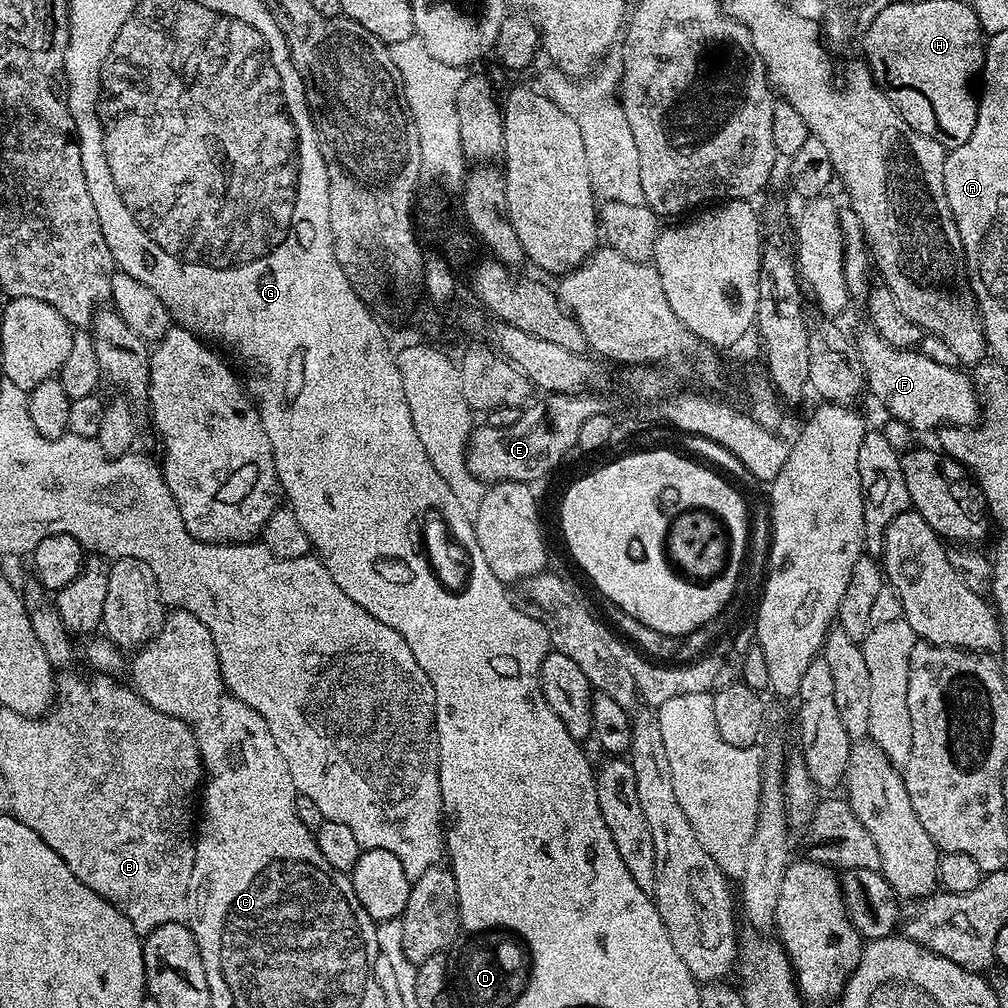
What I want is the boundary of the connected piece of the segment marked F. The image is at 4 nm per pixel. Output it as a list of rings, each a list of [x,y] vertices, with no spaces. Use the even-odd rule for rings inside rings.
[[[865,330],[858,340],[858,355],[864,368],[864,379],[867,391],[876,395],[876,400],[885,408],[887,415],[908,424],[917,433],[927,428],[937,429],[939,426],[972,426],[977,423],[982,412],[982,404],[976,394],[976,385],[971,375],[959,367],[952,368],[951,363],[934,362],[926,353],[911,348],[895,348],[890,346],[880,335],[871,330]]]

